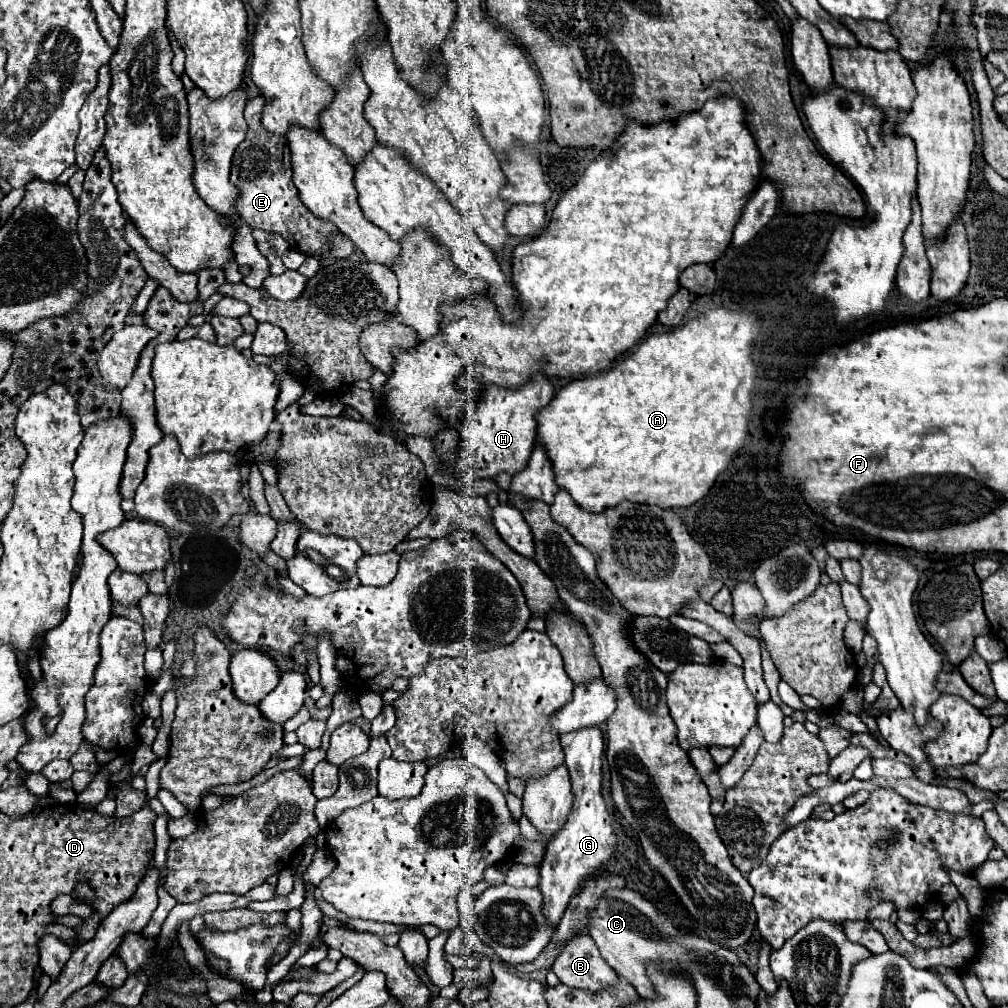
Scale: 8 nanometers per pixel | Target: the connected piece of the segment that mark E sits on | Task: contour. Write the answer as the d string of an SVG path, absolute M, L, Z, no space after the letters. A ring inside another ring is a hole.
M258 96L254 100L248 100L244 110L244 118L248 122L248 134L246 140L234 152L230 172L230 182L240 190L234 208L238 216L246 224L250 224L250 228L276 232L284 236L284 240L290 244L290 250L298 250L306 256L318 256L318 252L326 248L326 236L334 236L338 230L334 228L334 224L316 218L306 206L302 206L296 186L292 182L288 140L264 130L264 126L260 124L262 108L264 98Z

